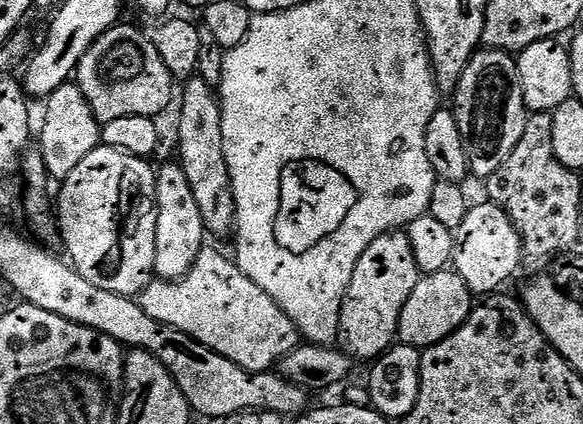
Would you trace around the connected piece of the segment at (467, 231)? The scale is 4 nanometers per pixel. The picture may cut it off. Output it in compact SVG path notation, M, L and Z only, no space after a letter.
M489 199L471 204L468 215L464 215L464 223L456 231L456 248L452 262L453 272L464 279L471 294L494 295L503 287L505 281L514 277L514 272L524 262L522 252L522 236L518 233L510 216Z

